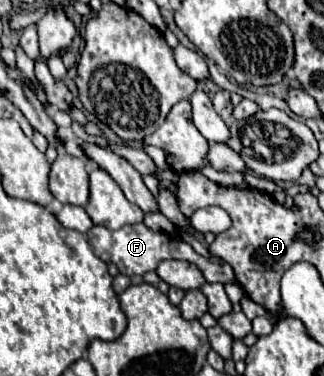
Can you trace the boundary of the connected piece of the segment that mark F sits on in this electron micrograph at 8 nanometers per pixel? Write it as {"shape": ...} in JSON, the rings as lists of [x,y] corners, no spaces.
{"shape":[[[136,223],[136,225],[126,225],[118,231],[112,231],[108,227],[102,227],[102,225],[94,225],[88,233],[86,233],[88,241],[92,243],[92,249],[94,253],[106,261],[106,263],[114,263],[120,273],[132,277],[132,275],[144,275],[148,271],[154,271],[162,261],[166,259],[184,259],[184,261],[192,261],[196,263],[206,281],[208,283],[226,283],[226,281],[234,281],[234,273],[230,269],[230,265],[216,265],[216,263],[210,263],[206,257],[198,255],[188,243],[184,243],[182,239],[178,237],[172,237],[168,233],[156,233],[156,231],[150,231],[144,223]]]}

